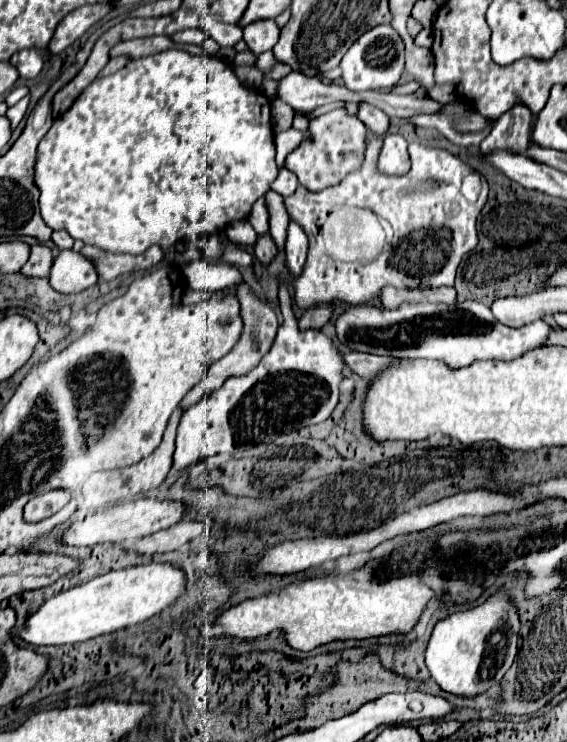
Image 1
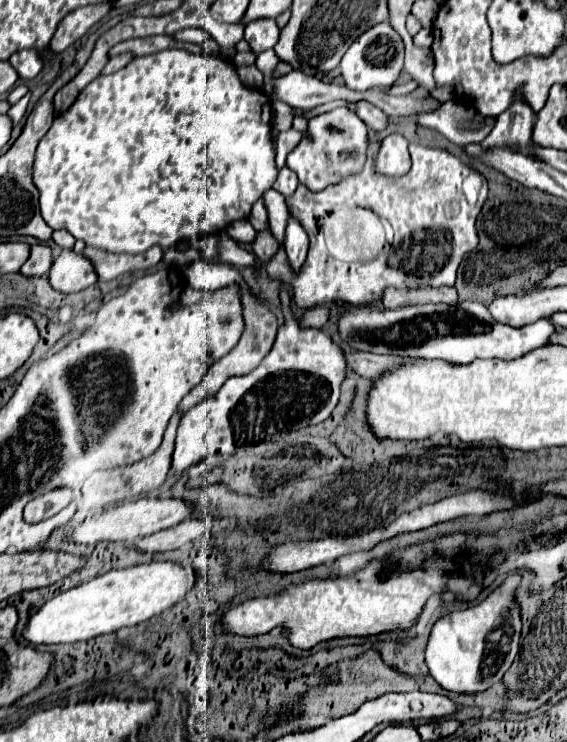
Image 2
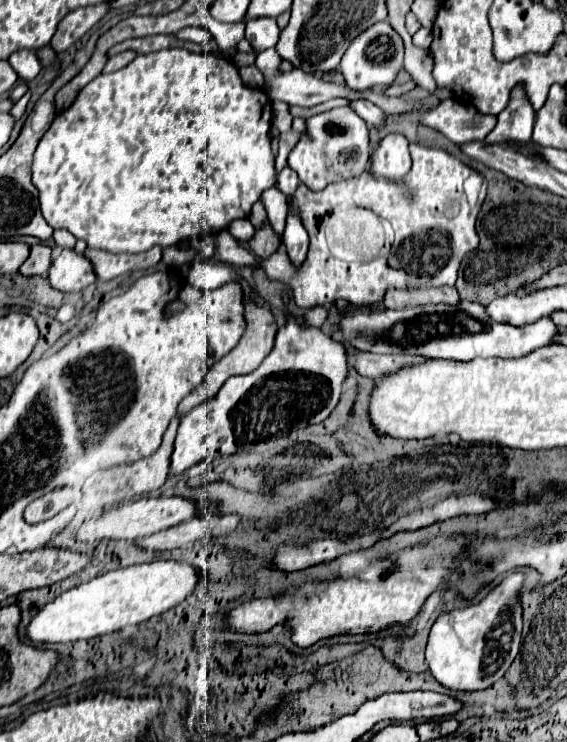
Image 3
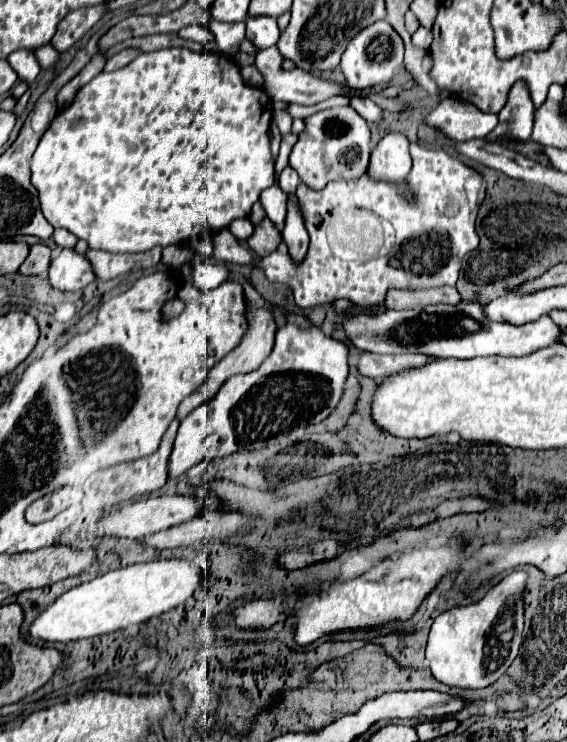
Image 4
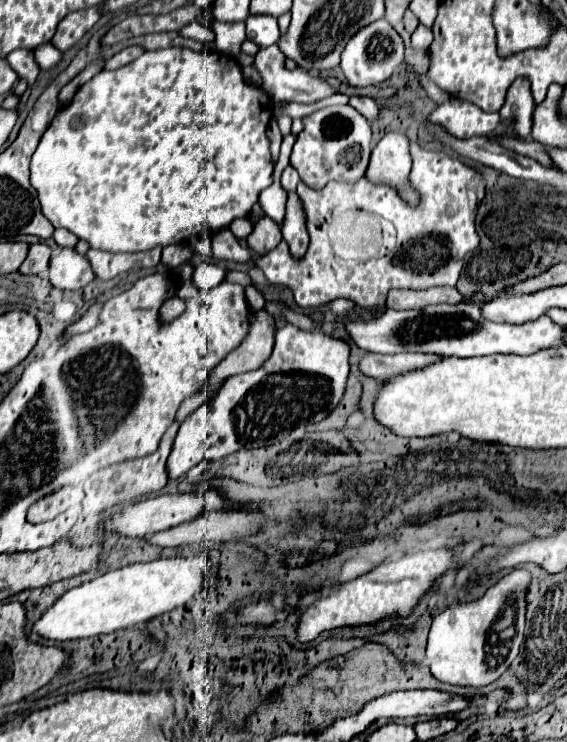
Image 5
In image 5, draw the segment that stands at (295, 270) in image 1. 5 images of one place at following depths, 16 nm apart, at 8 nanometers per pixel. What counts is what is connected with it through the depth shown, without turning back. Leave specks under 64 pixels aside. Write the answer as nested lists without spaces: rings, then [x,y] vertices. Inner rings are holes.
[[[296,194],[288,196],[282,238],[286,240],[292,258],[302,258],[306,254],[308,232],[306,232],[306,224],[304,224],[304,210],[300,208],[300,200],[296,200]]]

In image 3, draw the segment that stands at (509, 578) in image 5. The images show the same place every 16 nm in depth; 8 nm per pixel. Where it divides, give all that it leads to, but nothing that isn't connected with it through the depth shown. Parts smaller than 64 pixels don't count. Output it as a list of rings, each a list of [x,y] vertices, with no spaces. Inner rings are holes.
[[[520,570],[506,576],[480,604],[462,610],[452,610],[440,616],[430,632],[426,646],[426,664],[430,674],[450,690],[474,692],[496,684],[510,668],[520,652],[522,642],[522,606],[518,602],[518,588],[524,574]]]

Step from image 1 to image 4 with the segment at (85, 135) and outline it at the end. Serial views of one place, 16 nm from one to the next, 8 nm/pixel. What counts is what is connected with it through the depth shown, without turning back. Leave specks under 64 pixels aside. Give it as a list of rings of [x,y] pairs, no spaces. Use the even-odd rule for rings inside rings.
[[[166,48],[158,52],[140,54],[128,66],[116,72],[100,72],[90,80],[74,98],[74,102],[56,114],[50,128],[42,136],[34,158],[32,158],[32,184],[38,190],[40,208],[44,218],[54,228],[66,228],[76,238],[86,240],[90,248],[106,252],[146,252],[154,246],[170,246],[202,232],[216,234],[230,225],[236,218],[246,218],[252,204],[260,198],[262,190],[274,184],[274,160],[270,152],[268,128],[272,122],[272,100],[260,88],[250,88],[242,82],[236,62],[220,52],[190,52],[186,48]]]

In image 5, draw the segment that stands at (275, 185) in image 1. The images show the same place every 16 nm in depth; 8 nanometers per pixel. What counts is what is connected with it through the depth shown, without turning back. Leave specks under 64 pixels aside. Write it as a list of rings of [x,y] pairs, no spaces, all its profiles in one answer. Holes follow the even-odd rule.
[[[286,166],[282,176],[280,176],[280,184],[286,192],[296,192],[296,186],[298,186],[300,178],[298,178],[298,172],[292,168],[292,166]]]

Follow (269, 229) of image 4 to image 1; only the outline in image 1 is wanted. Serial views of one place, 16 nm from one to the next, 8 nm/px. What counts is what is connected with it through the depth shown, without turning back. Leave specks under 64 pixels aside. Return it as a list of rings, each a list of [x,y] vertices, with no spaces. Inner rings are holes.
[[[270,234],[264,236],[264,238],[258,238],[258,244],[254,246],[254,254],[256,254],[258,262],[260,262],[264,268],[266,268],[266,264],[270,264],[270,262],[274,260],[274,256],[278,254],[278,250],[276,250],[276,244],[274,244],[274,240],[270,238]]]

